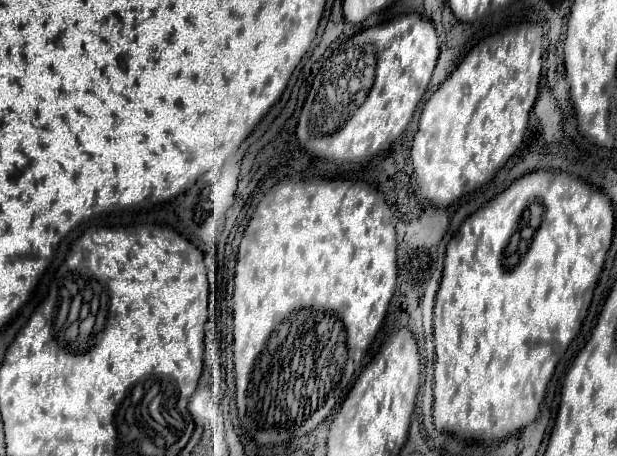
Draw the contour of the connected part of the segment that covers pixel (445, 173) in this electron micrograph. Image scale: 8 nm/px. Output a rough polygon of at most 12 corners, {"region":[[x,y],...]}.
{"region":[[543,33],[475,45],[425,103],[421,195],[447,207],[523,141]]}

